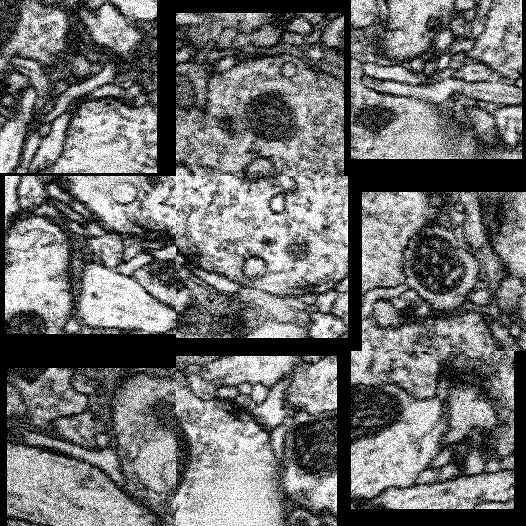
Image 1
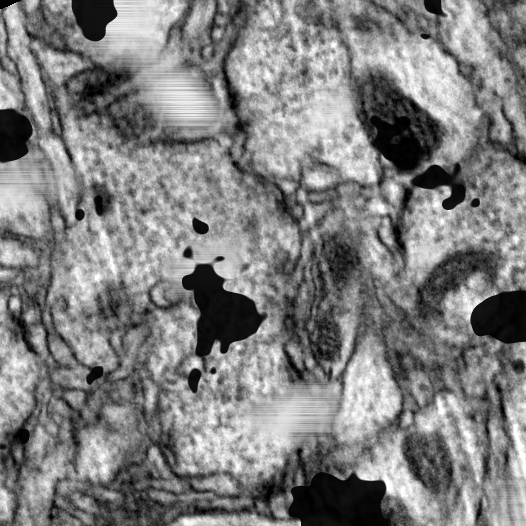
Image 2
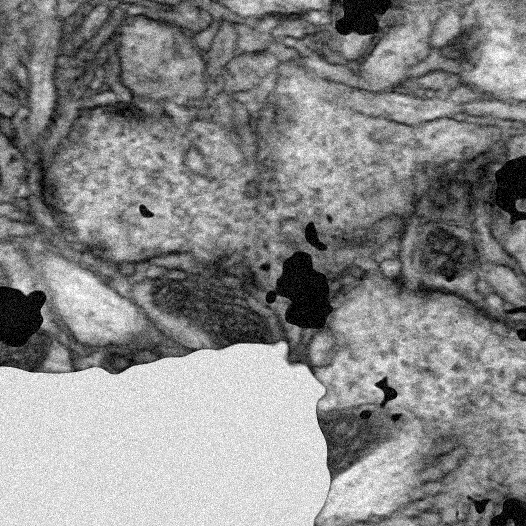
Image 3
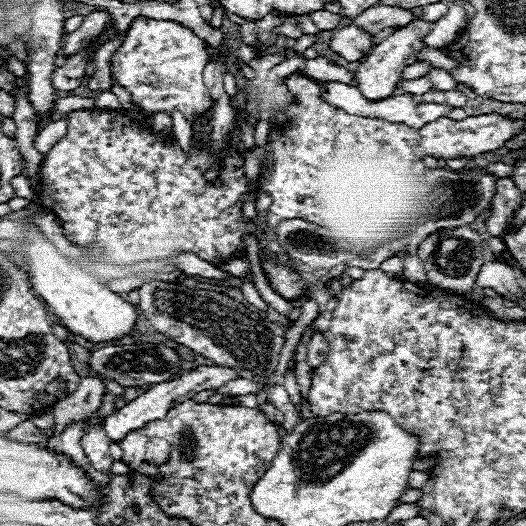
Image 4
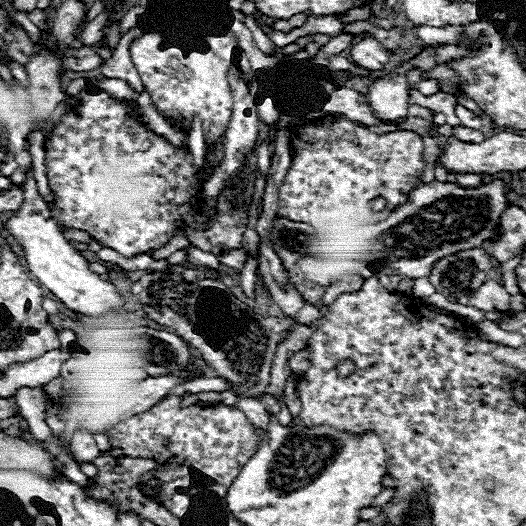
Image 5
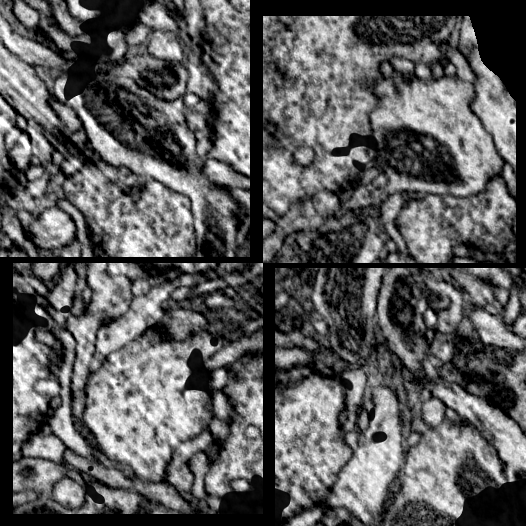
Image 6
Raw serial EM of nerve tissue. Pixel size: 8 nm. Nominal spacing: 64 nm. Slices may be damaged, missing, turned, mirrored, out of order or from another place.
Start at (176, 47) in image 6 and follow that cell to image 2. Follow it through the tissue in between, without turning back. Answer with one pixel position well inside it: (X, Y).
(200, 17)

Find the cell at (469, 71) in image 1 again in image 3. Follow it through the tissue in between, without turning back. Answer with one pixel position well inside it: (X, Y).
(461, 95)

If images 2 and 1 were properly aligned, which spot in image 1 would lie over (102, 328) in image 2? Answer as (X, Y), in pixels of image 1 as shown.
(251, 102)

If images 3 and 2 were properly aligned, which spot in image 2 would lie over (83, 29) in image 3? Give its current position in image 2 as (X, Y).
(107, 514)

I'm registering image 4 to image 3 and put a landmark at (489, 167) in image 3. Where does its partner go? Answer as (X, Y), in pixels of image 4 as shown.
(489, 167)

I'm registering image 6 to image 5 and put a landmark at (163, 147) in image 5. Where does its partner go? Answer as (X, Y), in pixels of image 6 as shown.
(224, 395)

